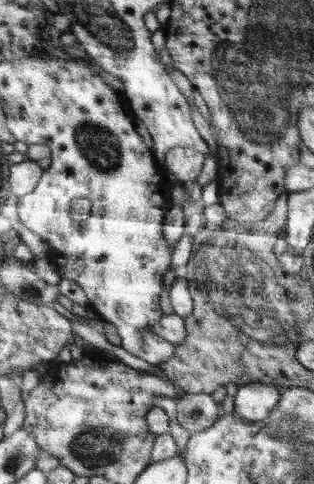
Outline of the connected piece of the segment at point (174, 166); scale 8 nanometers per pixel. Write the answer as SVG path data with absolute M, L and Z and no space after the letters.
M174 147L165 154L163 168L174 174L178 181L193 185L205 157L192 147Z

